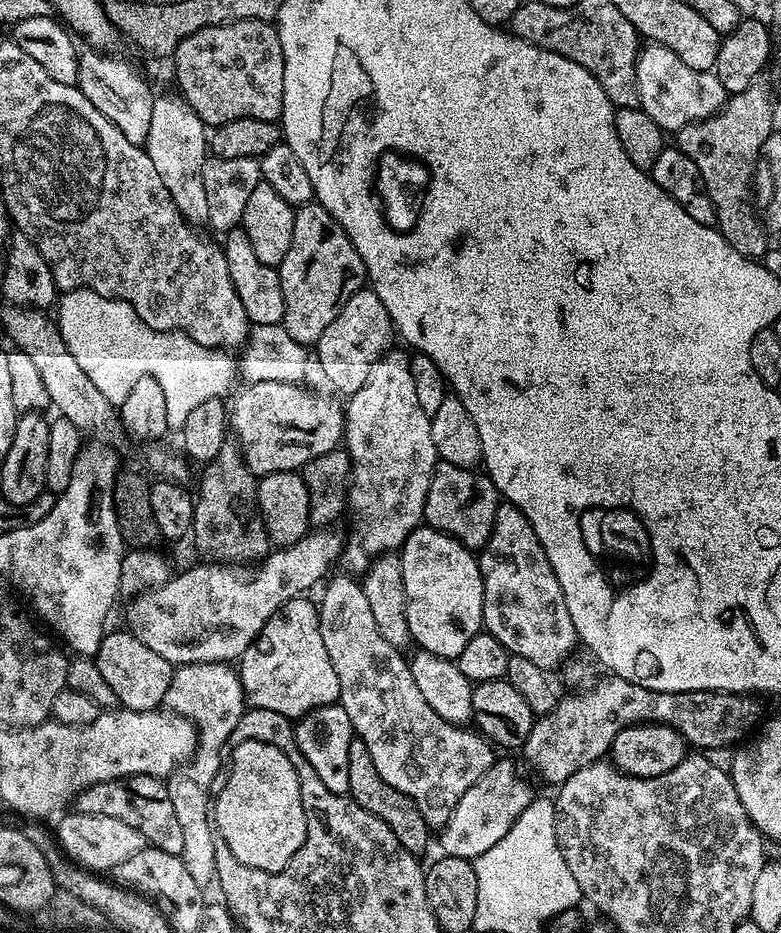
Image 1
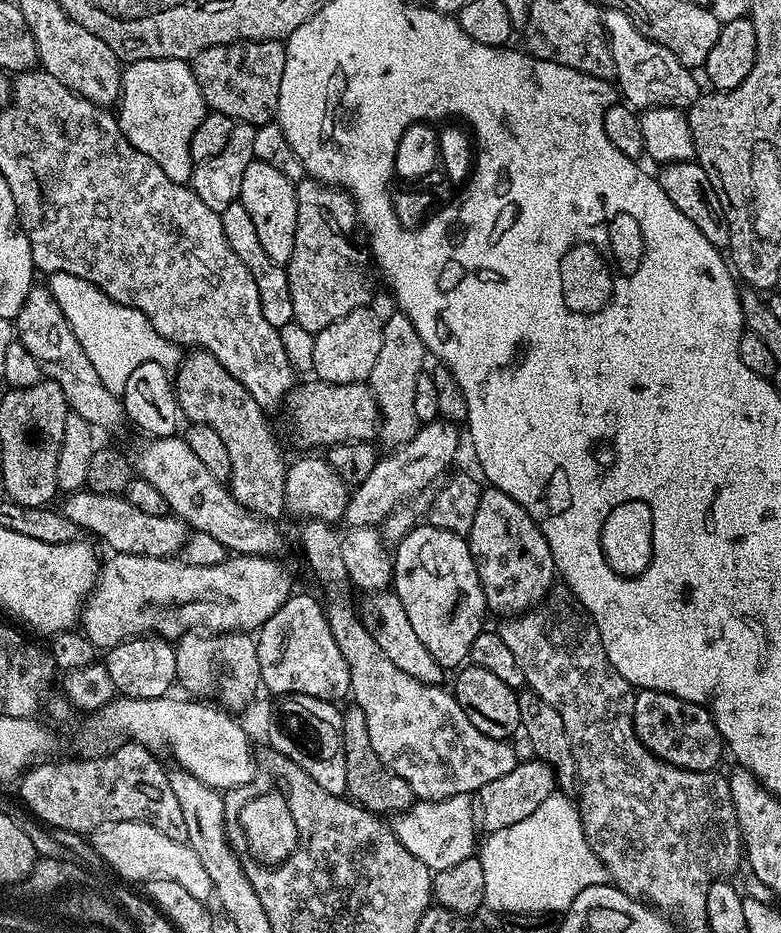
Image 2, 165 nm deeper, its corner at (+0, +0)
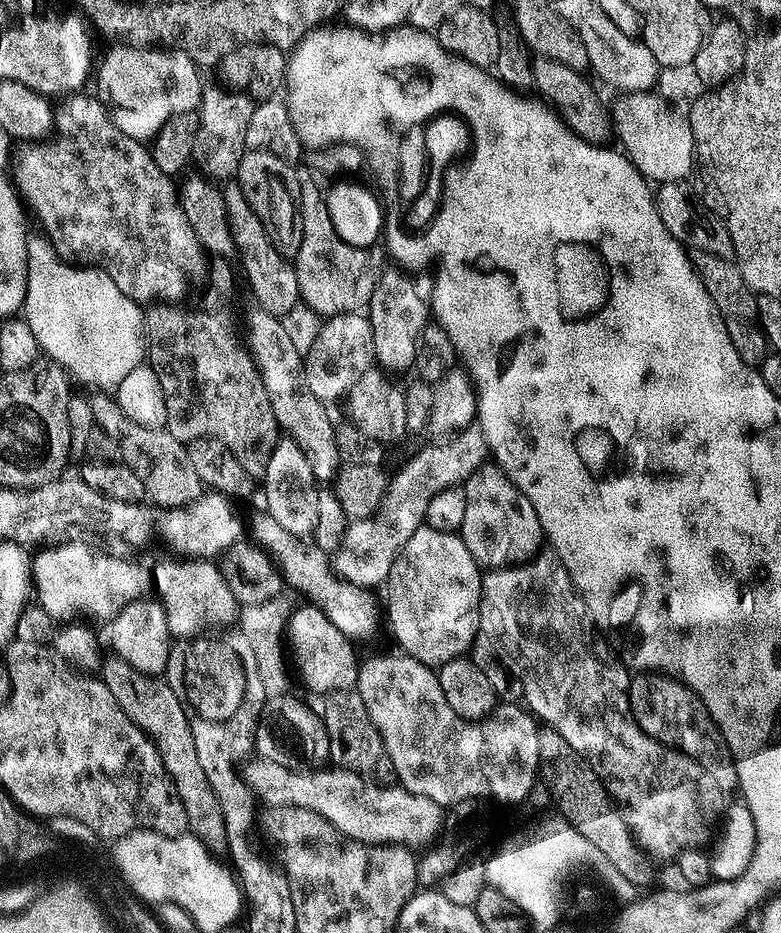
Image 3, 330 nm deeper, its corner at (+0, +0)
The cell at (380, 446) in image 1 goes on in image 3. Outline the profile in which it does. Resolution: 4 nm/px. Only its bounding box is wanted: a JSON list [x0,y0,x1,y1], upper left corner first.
[366,266,430,368]

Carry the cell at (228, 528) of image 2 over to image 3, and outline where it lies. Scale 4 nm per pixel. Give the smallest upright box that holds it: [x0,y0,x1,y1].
[250,510,376,642]

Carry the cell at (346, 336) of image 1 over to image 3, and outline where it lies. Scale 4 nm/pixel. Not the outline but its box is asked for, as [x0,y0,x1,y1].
[304,312,375,402]

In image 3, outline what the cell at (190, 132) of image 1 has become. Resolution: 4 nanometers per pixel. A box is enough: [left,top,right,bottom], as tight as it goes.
[98,46,201,141]

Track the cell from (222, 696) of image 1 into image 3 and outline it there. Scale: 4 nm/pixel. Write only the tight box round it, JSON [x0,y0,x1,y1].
[150,558,238,638]

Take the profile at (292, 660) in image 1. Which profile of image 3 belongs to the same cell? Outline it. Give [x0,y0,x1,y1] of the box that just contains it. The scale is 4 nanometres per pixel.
[286,606,360,694]

